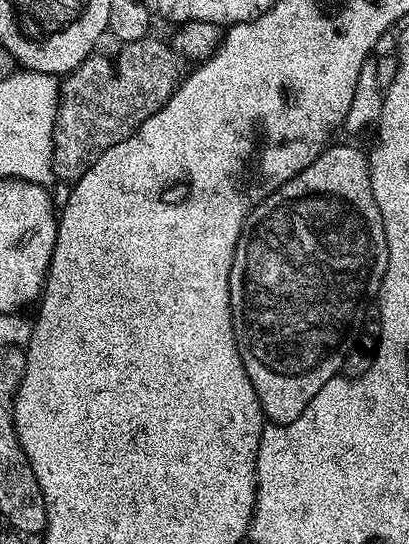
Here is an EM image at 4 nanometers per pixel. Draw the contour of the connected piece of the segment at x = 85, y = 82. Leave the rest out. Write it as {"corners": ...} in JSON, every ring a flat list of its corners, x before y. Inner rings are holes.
{"corners":[[148,36,128,42,114,56,96,53,86,58,76,70,66,75,61,82,61,97,59,110,55,113,55,127,53,128,53,175,56,179,64,178,67,184,74,184,113,144,121,144,121,140,131,138,153,112,157,112,173,96,175,87,180,81,181,73,175,67,177,56,166,41]]}

